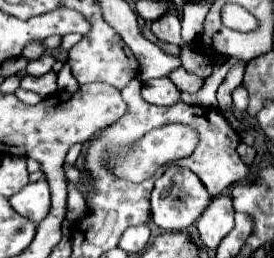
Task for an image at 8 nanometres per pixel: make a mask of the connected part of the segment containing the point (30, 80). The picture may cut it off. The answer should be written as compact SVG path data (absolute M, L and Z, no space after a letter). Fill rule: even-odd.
M48 72L48 74L40 76L40 78L26 76L26 78L21 81L20 86L24 88L24 90L36 92L36 94L42 96L42 98L48 98L48 96L52 96L52 94L56 92L56 74L54 74L54 72Z

